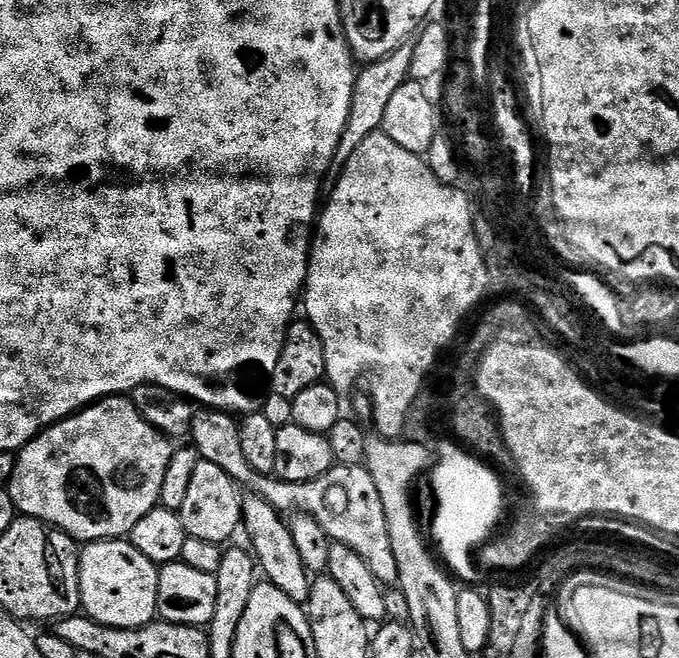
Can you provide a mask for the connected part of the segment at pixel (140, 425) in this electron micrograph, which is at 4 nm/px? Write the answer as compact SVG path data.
M127 395L123 396L105 396L102 400L97 400L95 404L90 404L80 412L75 412L72 416L67 416L65 420L60 420L56 424L45 428L39 432L35 438L19 449L16 457L16 469L12 475L12 481L6 485L8 493L12 496L16 504L16 511L20 516L29 516L35 520L41 520L44 524L51 524L54 528L59 528L67 536L72 537L77 542L91 542L93 540L119 540L127 537L154 510L160 503L160 491L162 490L162 478L166 478L166 466L170 466L170 458L174 451L173 441L164 436L138 410L133 406L131 399Z

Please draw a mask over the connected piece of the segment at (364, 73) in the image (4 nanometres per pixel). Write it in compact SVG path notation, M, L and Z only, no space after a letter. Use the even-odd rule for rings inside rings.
M409 42L398 46L398 50L394 50L386 58L376 60L372 64L365 63L357 71L354 98L350 102L350 118L346 118L346 130L342 130L342 142L324 175L324 181L320 187L321 197L331 196L336 180L342 178L342 170L346 170L346 162L350 162L354 150L358 146L362 146L362 142L366 142L366 138L370 138L370 134L383 129L390 97L398 91L398 86L402 86L410 79L410 61L413 58L414 43Z

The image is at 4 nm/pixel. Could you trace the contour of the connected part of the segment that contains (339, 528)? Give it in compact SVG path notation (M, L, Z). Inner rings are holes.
M201 407L193 411L191 447L196 449L201 460L214 462L230 479L236 481L241 489L251 495L261 496L270 506L281 514L304 512L326 530L329 540L350 546L350 550L370 566L374 578L381 585L392 586L399 581L398 561L394 558L394 549L390 546L390 530L386 530L386 513L382 511L382 498L374 486L374 478L370 478L364 466L334 466L322 478L314 478L310 482L295 484L276 479L275 475L263 476L246 462L242 454L242 442L238 442L240 425L235 415L222 412L216 408Z

